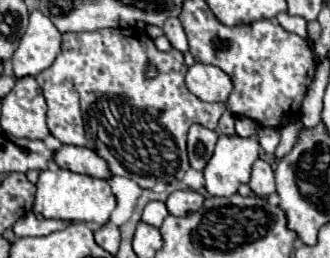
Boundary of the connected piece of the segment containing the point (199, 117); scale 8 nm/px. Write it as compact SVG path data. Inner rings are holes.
M102 28L96 32L64 34L60 56L54 60L52 68L40 72L36 80L48 104L48 128L52 136L56 136L62 144L78 144L94 150L106 160L112 174L134 178L140 188L152 188L156 182L168 184L174 178L182 180L184 172L190 168L186 156L188 128L192 124L202 124L210 130L216 130L218 120L226 110L222 102L210 104L196 98L184 84L186 70L188 66L176 48L160 52L144 30ZM148 62L156 64L158 68L158 76L152 80L144 78L144 66Z

